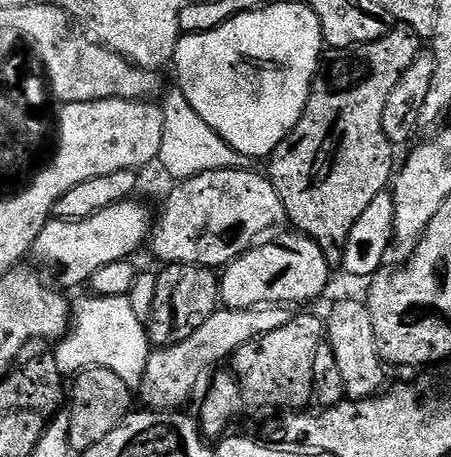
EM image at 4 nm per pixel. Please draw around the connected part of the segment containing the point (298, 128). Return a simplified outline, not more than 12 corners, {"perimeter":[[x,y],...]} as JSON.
{"perimeter":[[397,24],[328,49],[267,176],[291,228],[343,266],[389,188],[382,111],[422,52]]}

